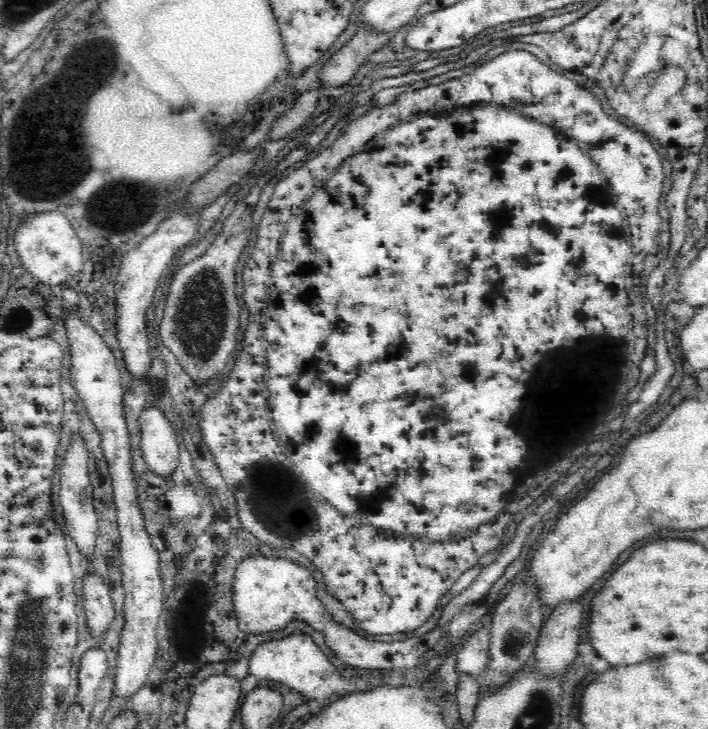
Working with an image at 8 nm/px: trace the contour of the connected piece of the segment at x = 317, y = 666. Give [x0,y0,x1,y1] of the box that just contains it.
[250,633,343,698]

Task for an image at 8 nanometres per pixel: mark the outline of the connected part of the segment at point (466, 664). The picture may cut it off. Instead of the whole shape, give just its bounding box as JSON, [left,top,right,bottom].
[455,621,491,679]

